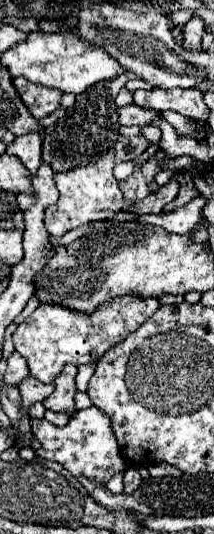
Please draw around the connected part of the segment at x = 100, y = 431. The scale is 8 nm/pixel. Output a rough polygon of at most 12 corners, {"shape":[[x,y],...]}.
{"shape":[[95,406],[65,428],[37,420],[39,457],[105,484],[127,468]]}

